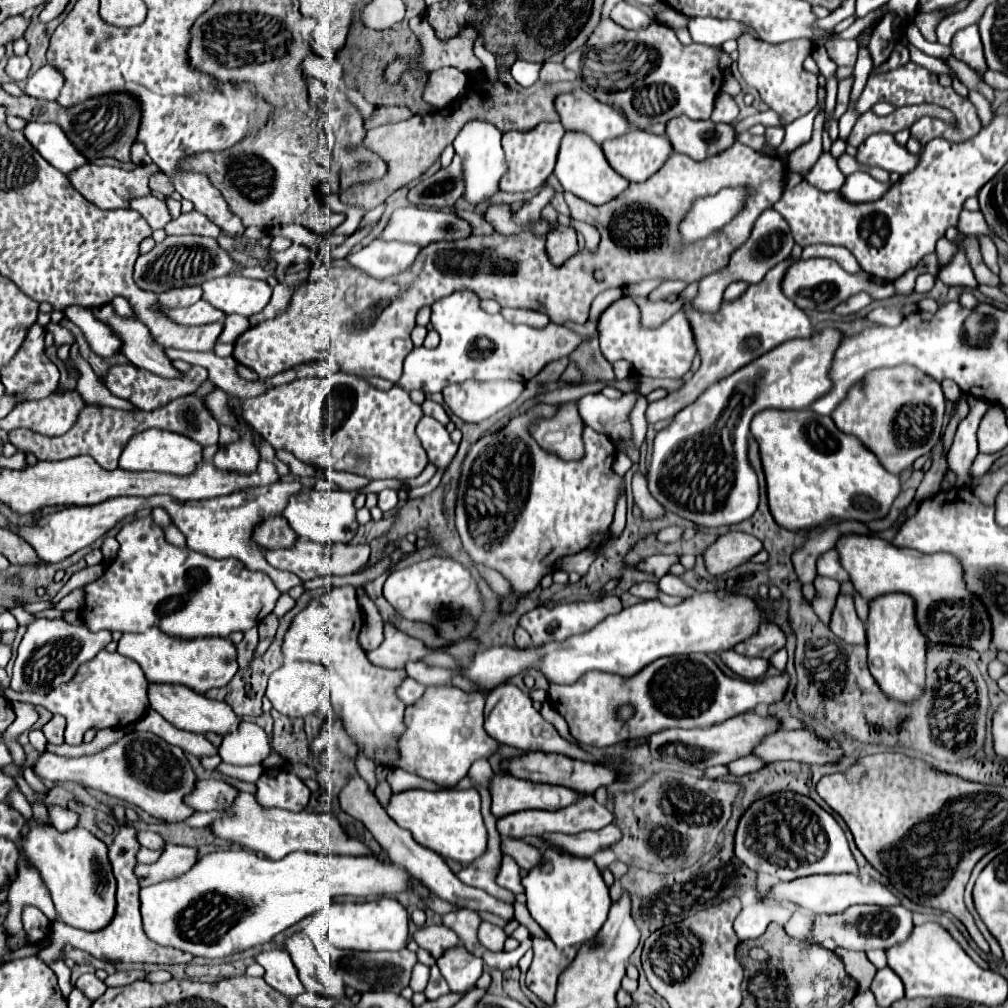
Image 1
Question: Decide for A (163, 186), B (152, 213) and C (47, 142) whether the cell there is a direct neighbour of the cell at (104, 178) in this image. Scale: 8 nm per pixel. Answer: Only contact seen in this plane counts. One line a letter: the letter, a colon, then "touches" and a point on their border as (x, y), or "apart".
A: touches (150, 178)
B: touches (137, 197)
C: touches (77, 168)

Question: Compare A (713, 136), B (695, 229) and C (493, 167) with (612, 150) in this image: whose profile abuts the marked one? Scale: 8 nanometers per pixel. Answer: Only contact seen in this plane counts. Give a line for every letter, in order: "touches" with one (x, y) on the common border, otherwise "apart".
A: touches (669, 142)
B: apart
C: apart

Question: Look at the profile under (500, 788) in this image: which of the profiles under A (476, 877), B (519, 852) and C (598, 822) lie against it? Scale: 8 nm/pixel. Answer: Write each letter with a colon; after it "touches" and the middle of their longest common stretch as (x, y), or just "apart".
A: touches (491, 804)
B: apart
C: touches (541, 809)

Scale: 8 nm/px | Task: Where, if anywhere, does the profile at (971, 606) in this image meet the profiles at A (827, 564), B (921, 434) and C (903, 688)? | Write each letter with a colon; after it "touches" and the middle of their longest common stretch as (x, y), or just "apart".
A: touches (841, 564)
B: apart
C: touches (914, 609)

